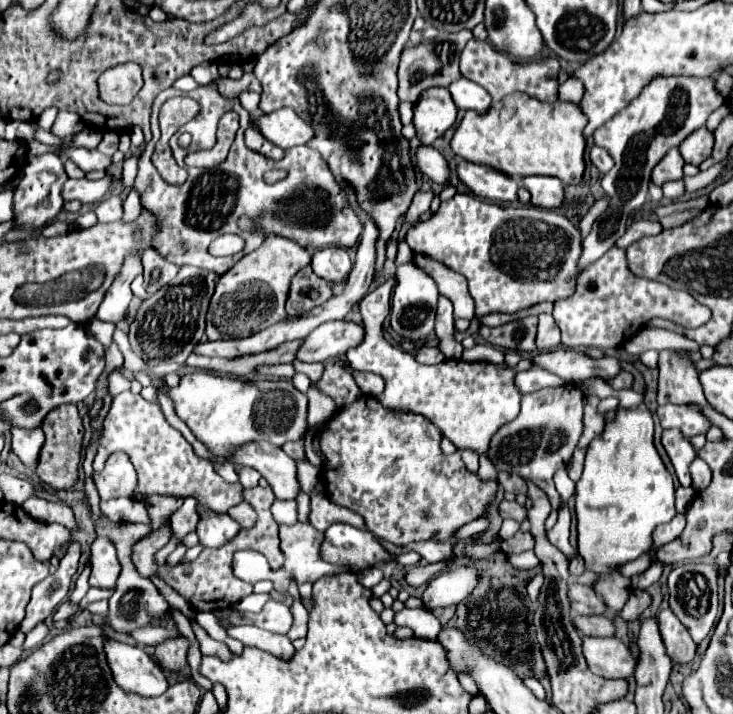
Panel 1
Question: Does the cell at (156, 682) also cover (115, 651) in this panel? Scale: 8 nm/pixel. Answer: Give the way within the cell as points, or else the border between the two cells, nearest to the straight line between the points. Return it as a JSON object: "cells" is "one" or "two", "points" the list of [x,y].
{"cells":"one","points":[[137,667]]}

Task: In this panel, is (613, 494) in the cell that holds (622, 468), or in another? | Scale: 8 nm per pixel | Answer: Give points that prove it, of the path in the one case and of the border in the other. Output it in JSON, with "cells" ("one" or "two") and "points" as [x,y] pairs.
{"cells":"one","points":[[617,483]]}

